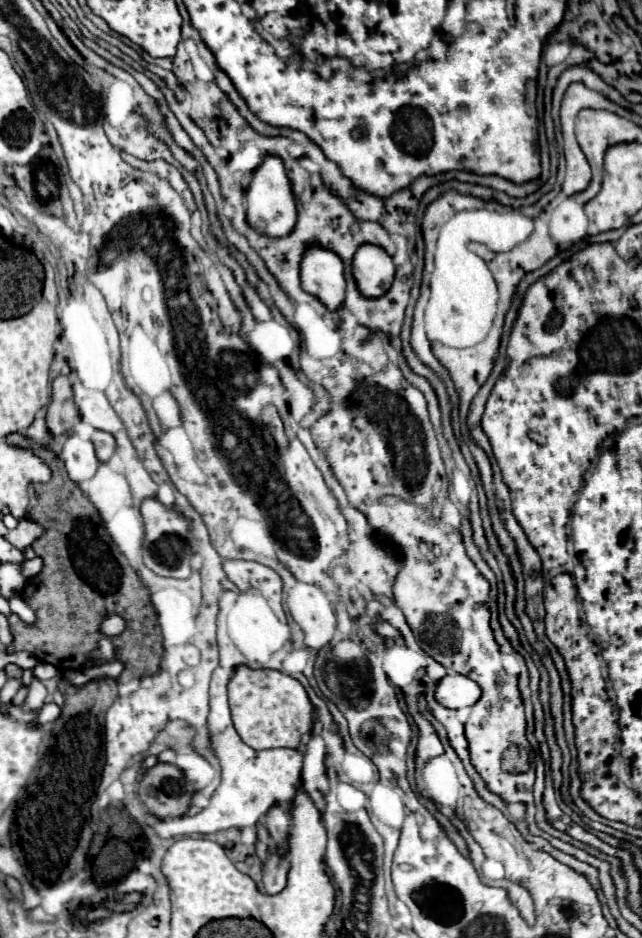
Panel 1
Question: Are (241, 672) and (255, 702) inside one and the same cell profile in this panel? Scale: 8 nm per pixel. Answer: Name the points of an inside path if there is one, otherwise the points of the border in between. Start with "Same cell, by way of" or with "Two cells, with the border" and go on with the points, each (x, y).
Same cell, by way of (250, 686), (257, 697)

